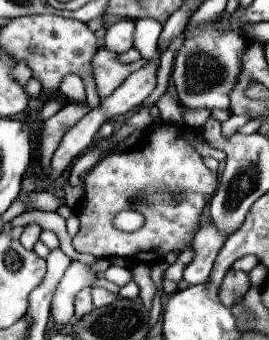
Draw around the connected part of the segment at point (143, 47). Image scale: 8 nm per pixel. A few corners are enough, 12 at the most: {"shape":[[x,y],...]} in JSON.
{"shape":[[135,21],[135,49],[143,59],[159,60],[157,39],[163,25]]}

